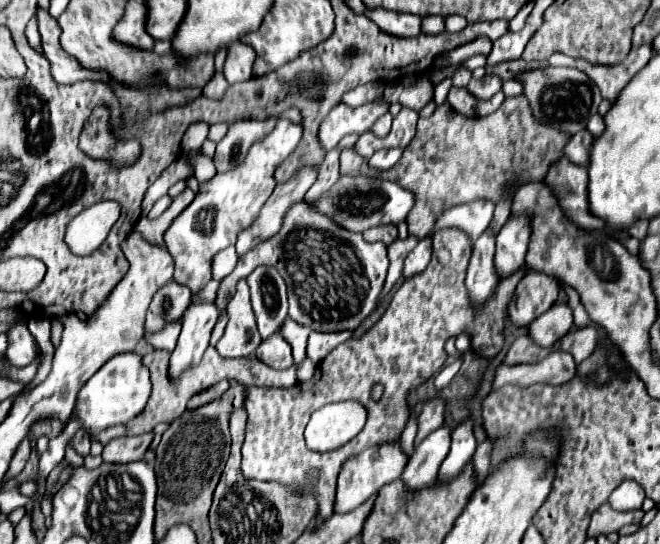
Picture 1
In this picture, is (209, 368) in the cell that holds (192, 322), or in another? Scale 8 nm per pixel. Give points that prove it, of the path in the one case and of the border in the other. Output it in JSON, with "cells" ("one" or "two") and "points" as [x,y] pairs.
{"cells":"two","points":[[170,353],[168,375],[172,381],[176,381],[183,372],[187,371],[187,368],[200,364],[205,350],[210,346]]}

